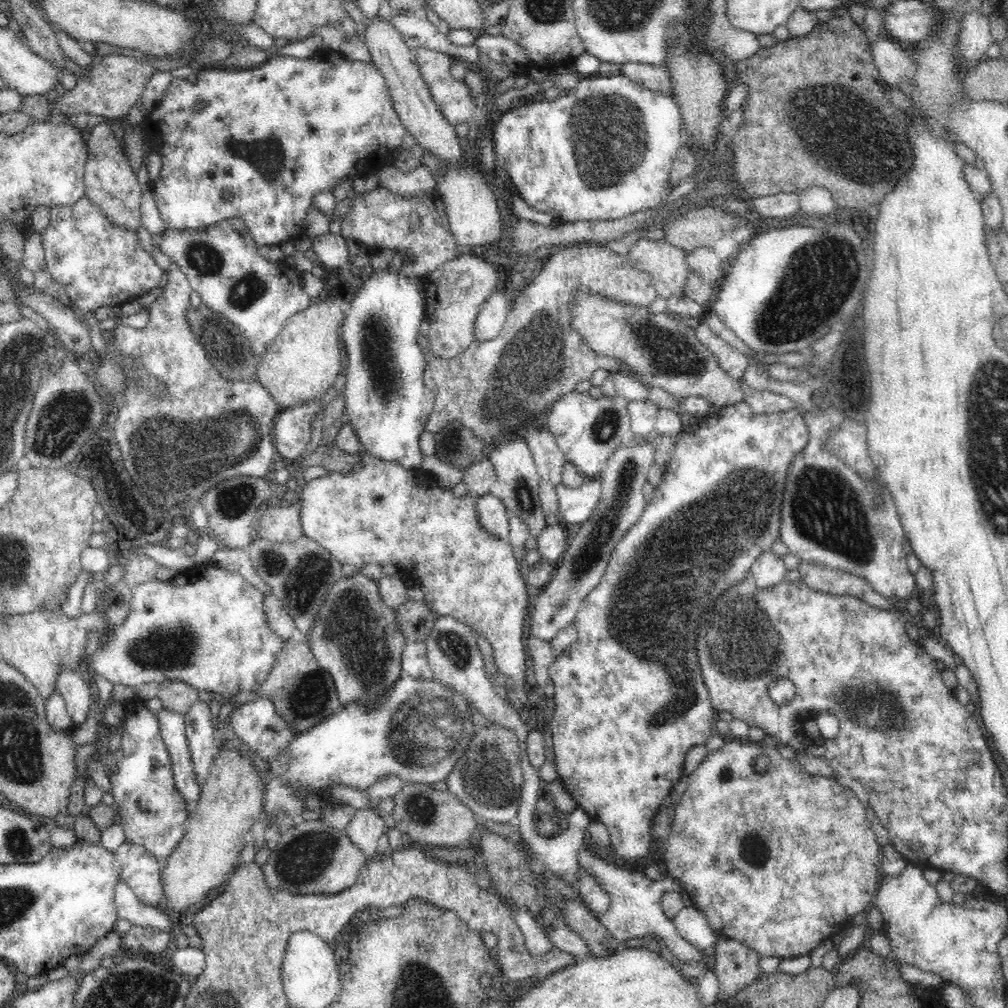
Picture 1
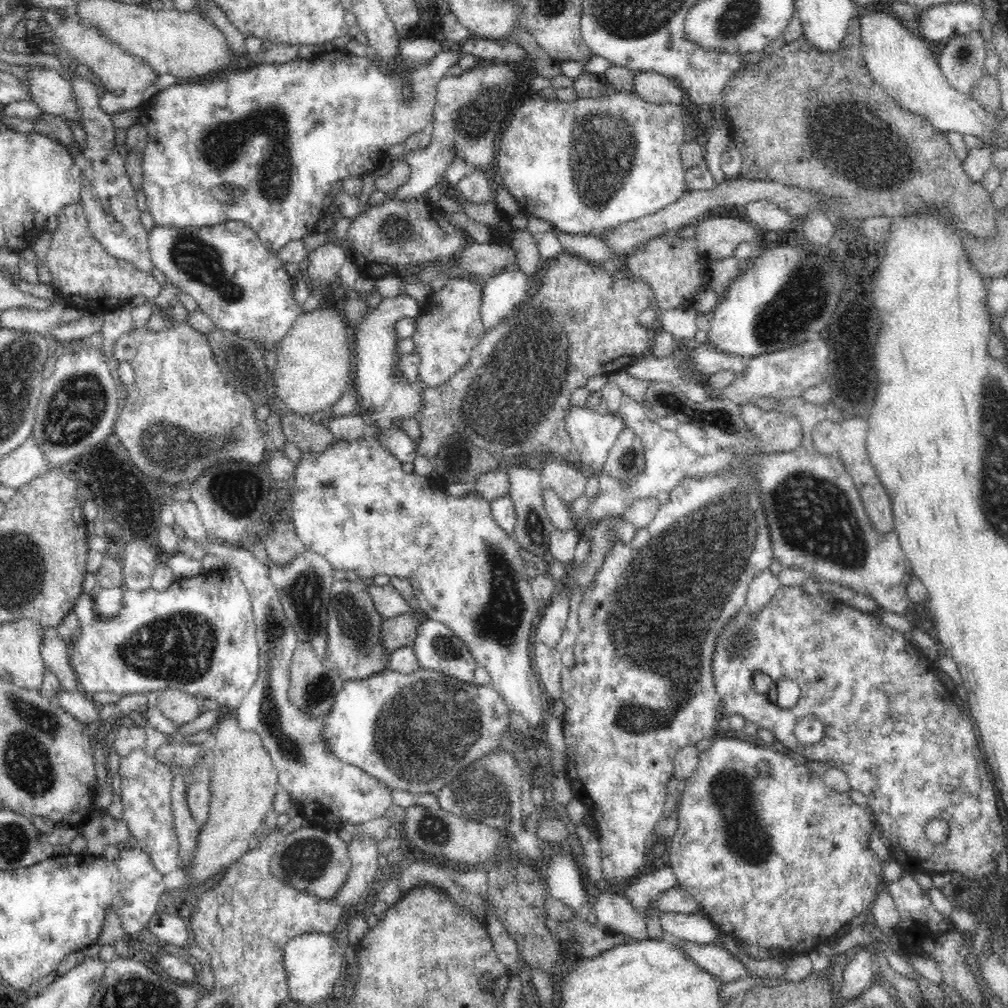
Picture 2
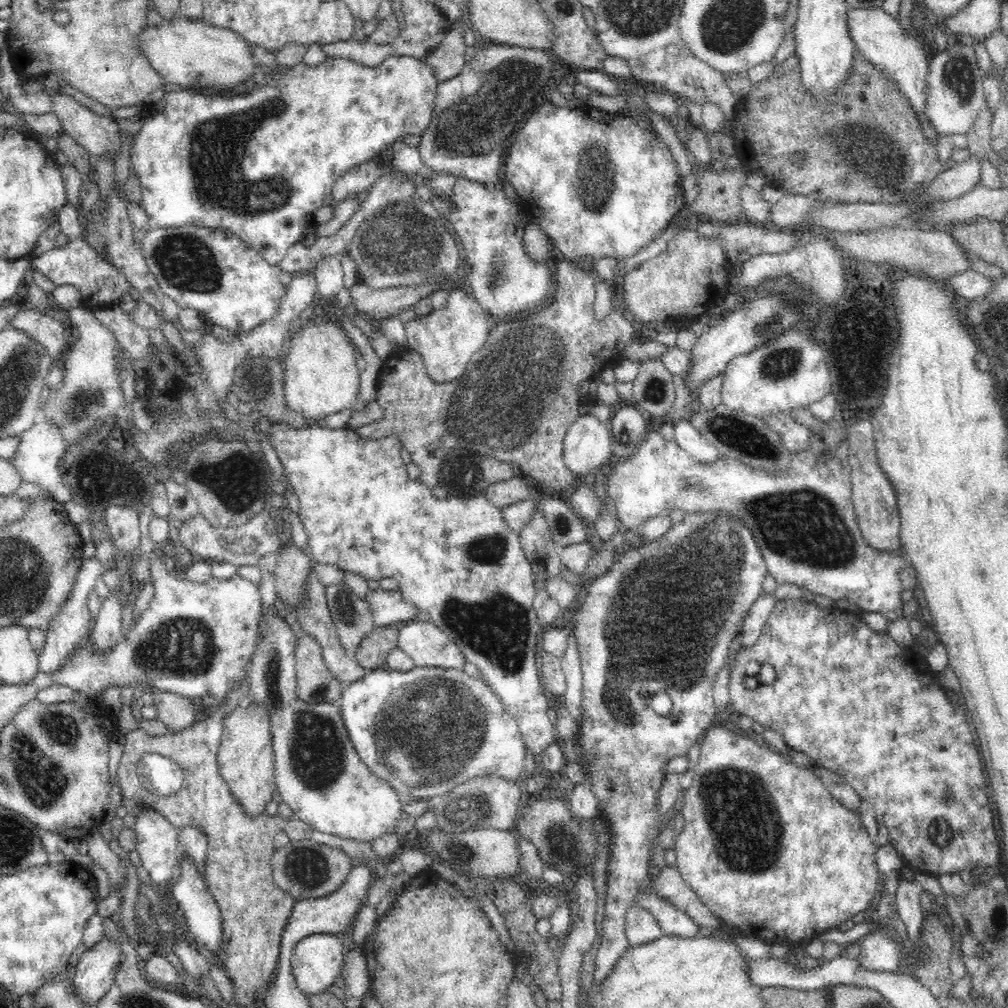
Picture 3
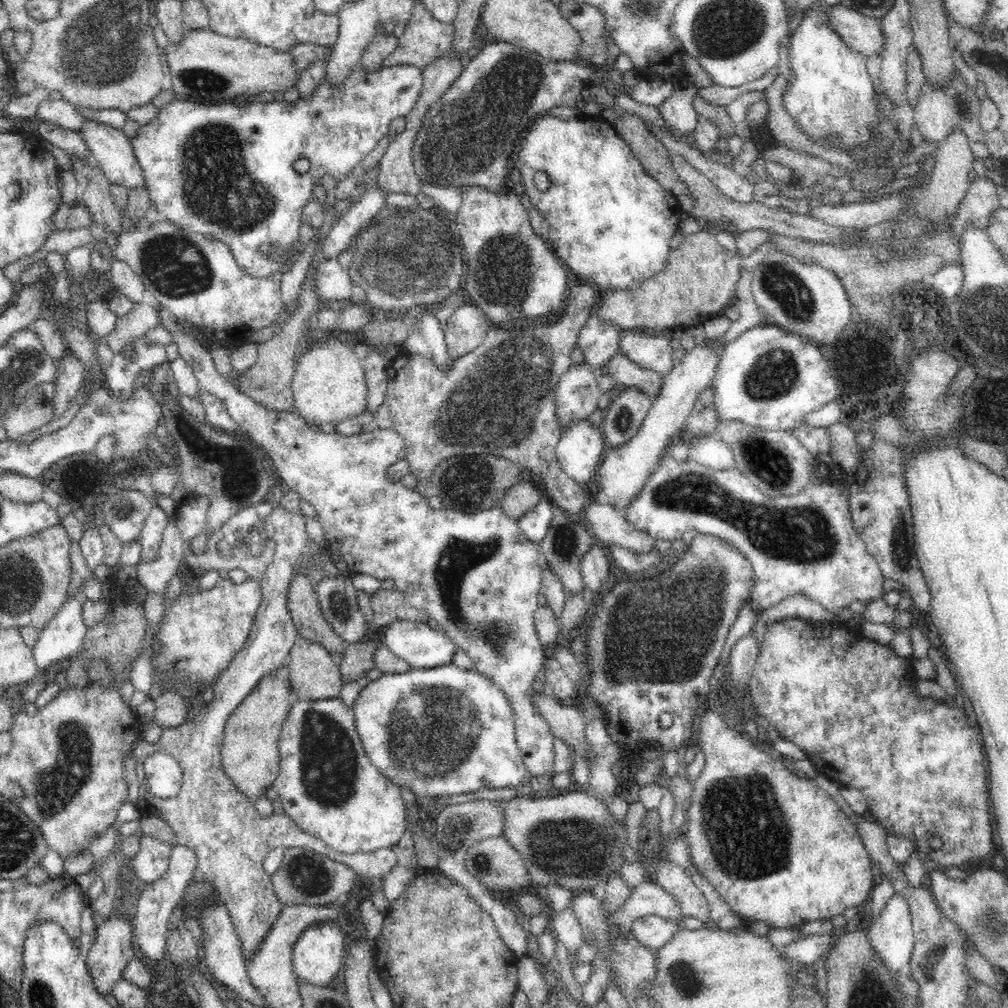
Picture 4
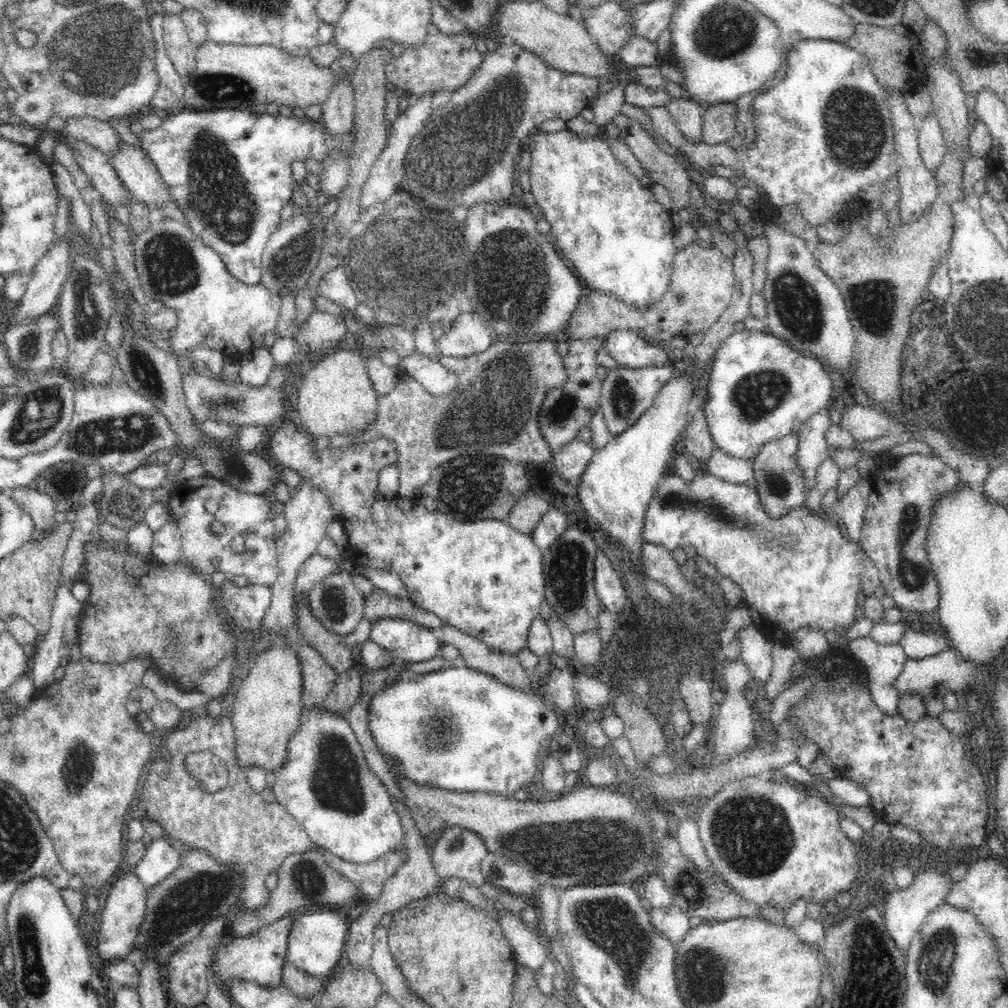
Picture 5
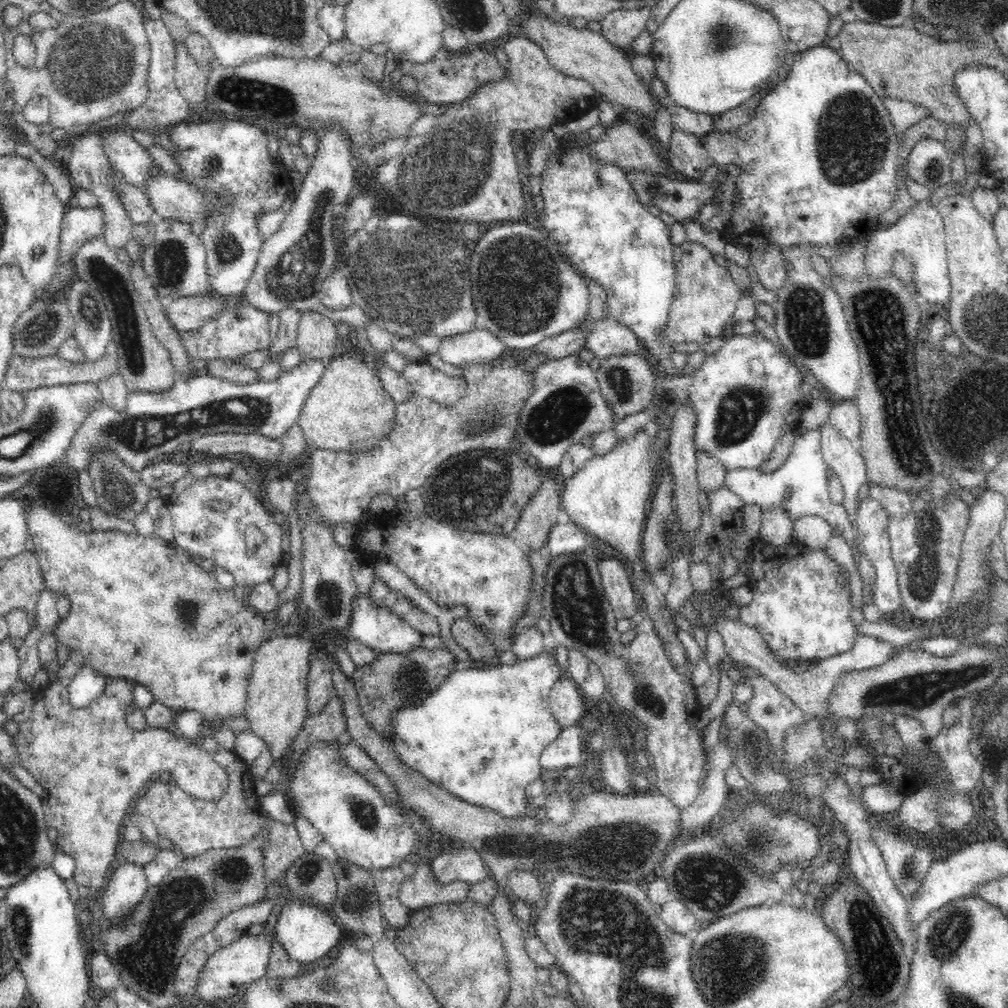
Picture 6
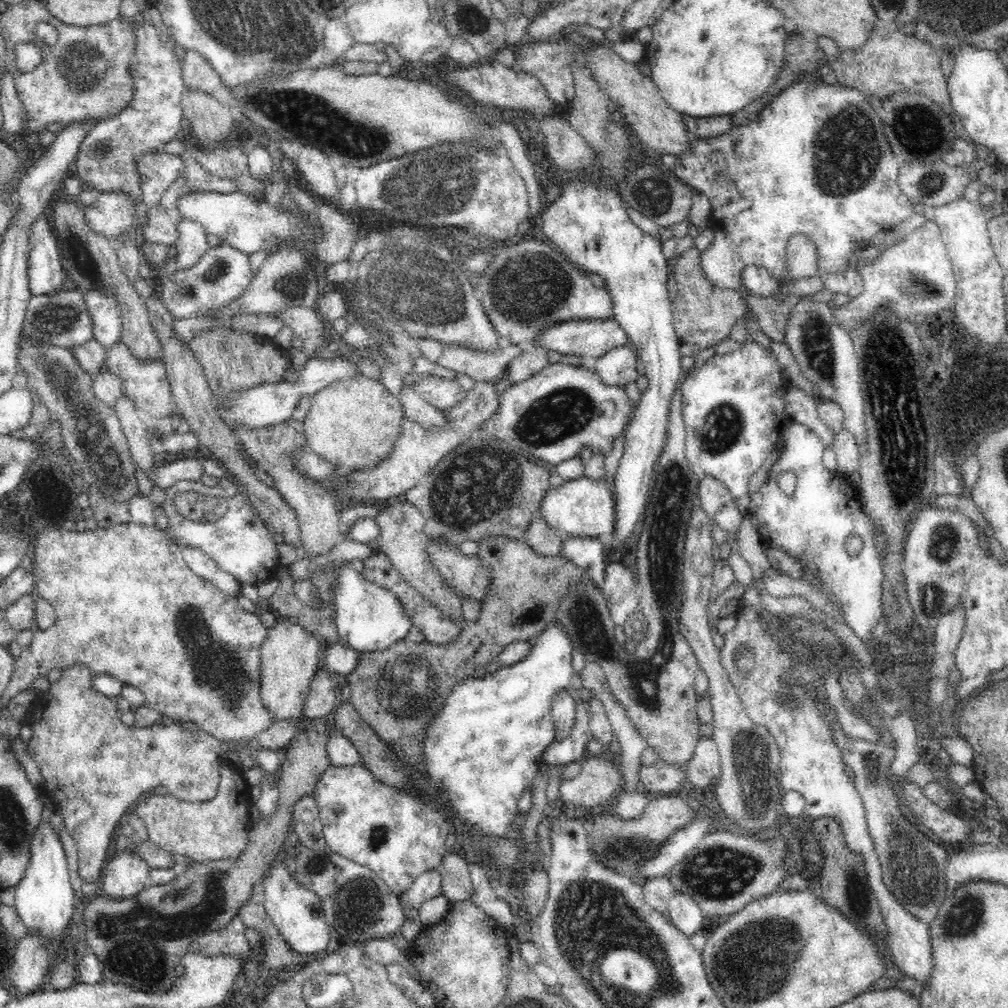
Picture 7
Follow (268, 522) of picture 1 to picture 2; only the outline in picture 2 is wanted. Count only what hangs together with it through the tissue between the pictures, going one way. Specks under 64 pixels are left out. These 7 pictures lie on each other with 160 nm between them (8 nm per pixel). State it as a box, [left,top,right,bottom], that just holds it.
[265,523,306,564]

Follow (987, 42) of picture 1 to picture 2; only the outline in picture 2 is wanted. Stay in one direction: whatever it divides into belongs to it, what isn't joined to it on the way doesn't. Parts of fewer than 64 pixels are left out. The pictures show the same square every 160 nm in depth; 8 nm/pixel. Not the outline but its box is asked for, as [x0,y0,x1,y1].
[938,31,990,97]

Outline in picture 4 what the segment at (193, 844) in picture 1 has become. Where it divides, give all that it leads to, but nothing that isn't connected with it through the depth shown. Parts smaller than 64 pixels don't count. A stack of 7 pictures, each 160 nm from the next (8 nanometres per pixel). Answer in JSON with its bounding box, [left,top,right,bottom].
[220,668,296,802]

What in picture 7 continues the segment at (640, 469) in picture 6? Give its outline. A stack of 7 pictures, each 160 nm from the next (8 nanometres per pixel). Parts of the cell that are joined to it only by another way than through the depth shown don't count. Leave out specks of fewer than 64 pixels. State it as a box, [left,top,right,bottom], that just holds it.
[539,476,616,542]

